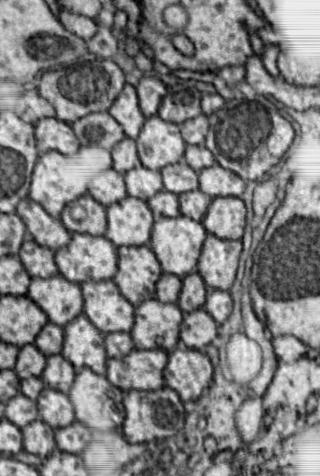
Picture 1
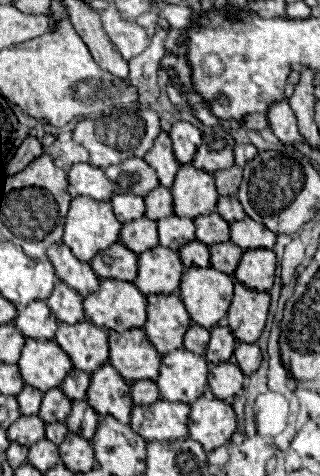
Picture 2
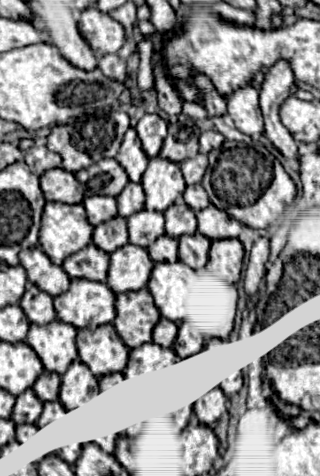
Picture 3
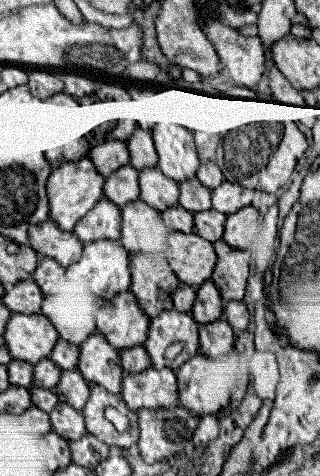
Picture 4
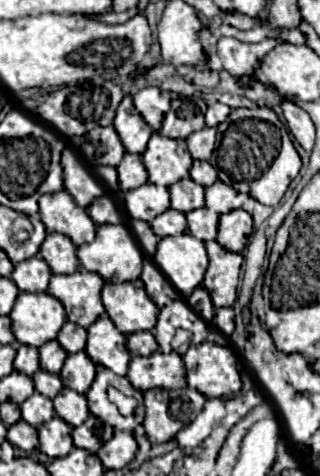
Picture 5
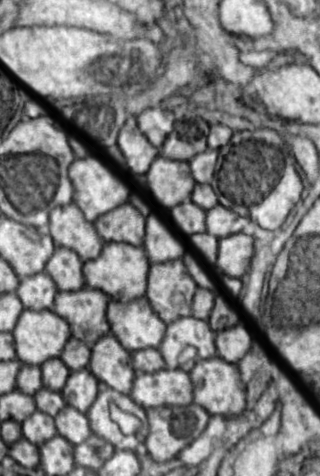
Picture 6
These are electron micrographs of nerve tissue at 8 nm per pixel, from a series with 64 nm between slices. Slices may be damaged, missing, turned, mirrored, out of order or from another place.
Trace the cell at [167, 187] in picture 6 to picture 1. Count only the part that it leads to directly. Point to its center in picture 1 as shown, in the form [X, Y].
[160, 144]

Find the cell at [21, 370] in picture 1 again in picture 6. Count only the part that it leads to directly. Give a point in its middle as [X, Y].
[55, 375]

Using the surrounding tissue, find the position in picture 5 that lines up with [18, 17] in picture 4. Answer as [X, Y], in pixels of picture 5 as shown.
[11, 26]

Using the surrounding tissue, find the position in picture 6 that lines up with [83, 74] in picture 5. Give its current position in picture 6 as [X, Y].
[91, 91]

